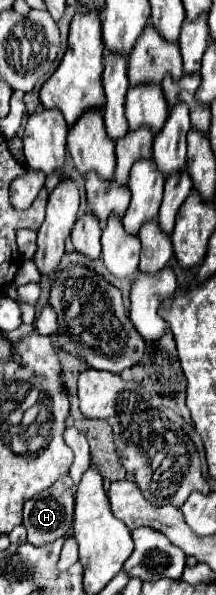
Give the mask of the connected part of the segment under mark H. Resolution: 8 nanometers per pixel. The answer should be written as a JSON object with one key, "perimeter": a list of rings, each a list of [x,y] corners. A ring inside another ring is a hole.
{"perimeter":[[[64,474],[64,478],[56,480],[48,490],[42,490],[40,494],[32,496],[26,504],[24,504],[24,526],[28,530],[28,542],[34,546],[44,546],[48,542],[54,542],[58,538],[62,538],[72,520],[74,520],[74,482],[70,478],[70,474]]]}

